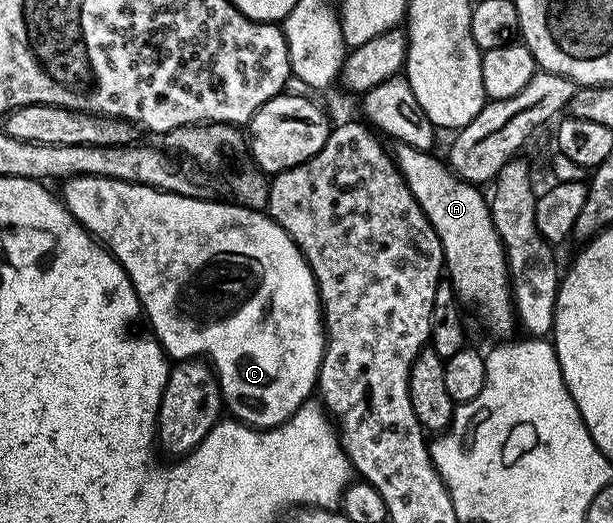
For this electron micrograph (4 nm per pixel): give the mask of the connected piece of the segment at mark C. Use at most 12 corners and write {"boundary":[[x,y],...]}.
{"boundary":[[91,175],[60,198],[174,361],[278,427],[315,394],[308,261],[266,211]]}

